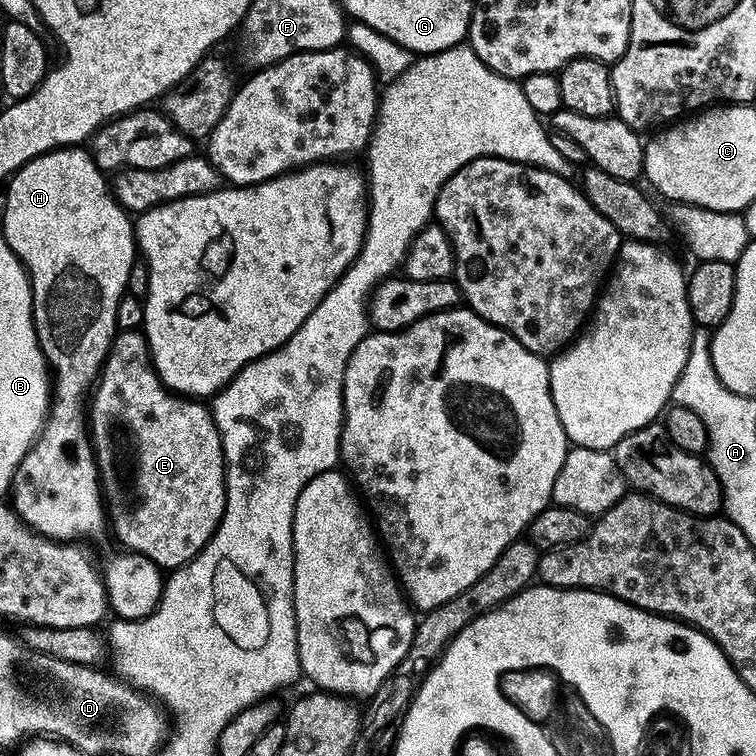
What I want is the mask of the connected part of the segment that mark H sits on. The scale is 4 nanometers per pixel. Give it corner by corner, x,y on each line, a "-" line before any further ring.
79,147
62,148
54,152
48,152
44,156
39,156
36,160
21,168
15,176
11,177
8,188
8,201
4,208
4,228
2,235
14,250
14,254
24,263
28,270
28,278
32,282
32,316
36,319
36,336
40,340
40,349
48,359
49,369
54,373
54,403
50,408
50,415
44,430
40,434
39,440
32,445
32,451
26,454
26,458
20,463
20,468
16,472
16,477
12,483
10,493
11,503
16,512
29,528
39,532
42,536
49,536
51,540
57,542
80,542
83,536
100,536
109,527
109,518
106,511
104,493
102,491
102,477
100,466
96,462
96,453
94,445
90,439
90,428
86,423
84,425
84,412
86,416
86,405
97,387
97,381
104,370
104,364
107,362
108,355
111,352
112,341
116,339
118,329
116,319
118,318
118,306
122,298
129,291
128,283
132,280
132,267
138,264
138,245
136,242
136,229
131,215
116,199
113,189
110,187
110,180
105,173
101,172
100,167
92,161
91,155

